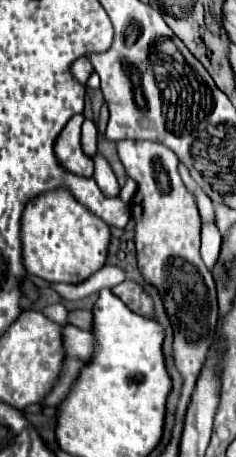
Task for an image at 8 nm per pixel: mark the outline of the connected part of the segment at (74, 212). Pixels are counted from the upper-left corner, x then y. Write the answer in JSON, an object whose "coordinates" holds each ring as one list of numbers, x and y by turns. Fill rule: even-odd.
{"coordinates":[[66,188,48,190,32,198,20,220,22,264,26,272,49,282,78,284,90,278,106,262,110,232,84,204,80,204]]}

